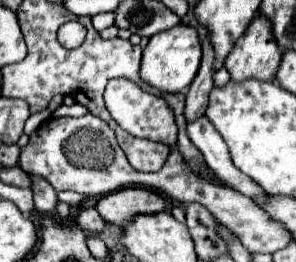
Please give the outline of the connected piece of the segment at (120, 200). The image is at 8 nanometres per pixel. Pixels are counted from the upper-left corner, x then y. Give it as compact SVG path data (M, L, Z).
M130 187L122 191L114 191L110 195L104 195L96 203L96 211L106 223L126 227L134 215L154 215L164 211L166 201L160 193L142 189L142 187Z

